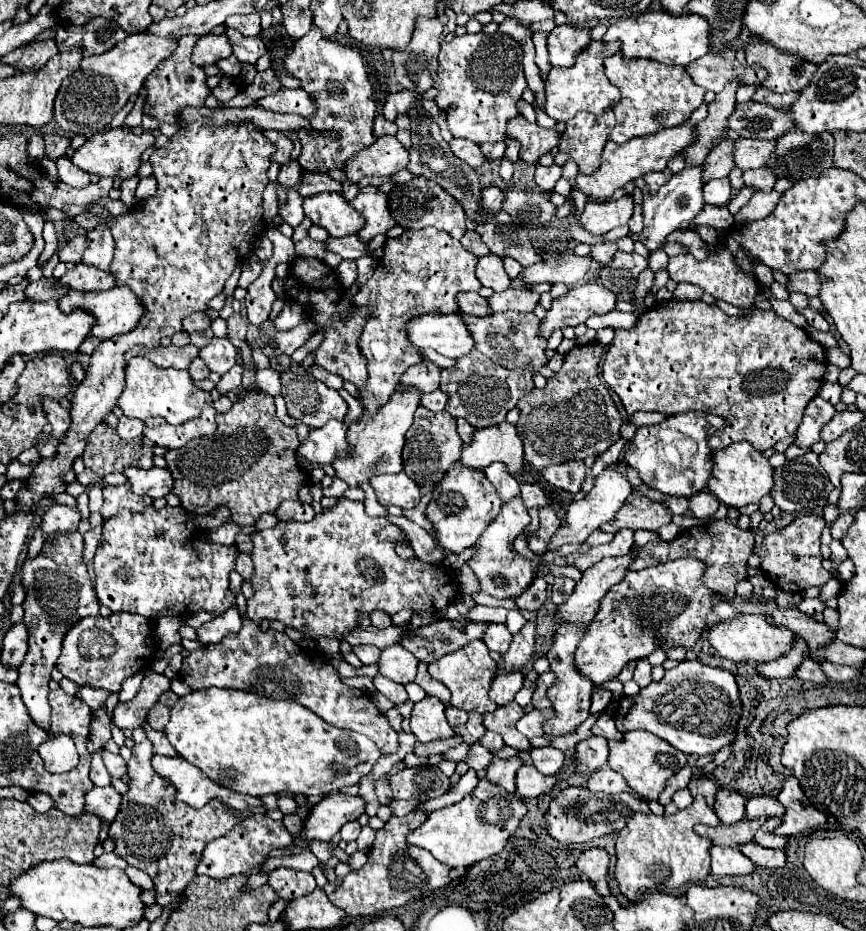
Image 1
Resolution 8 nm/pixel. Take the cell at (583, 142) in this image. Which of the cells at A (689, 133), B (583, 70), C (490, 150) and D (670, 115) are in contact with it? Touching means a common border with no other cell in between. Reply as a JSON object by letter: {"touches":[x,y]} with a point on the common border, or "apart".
{"A":{"touches":[600,162]},"B":{"touches":[588,112]},"C":"apart","D":{"touches":[615,122]}}

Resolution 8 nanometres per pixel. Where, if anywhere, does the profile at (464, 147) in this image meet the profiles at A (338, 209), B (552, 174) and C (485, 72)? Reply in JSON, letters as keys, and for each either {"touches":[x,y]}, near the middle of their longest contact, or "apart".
{"A":"apart","B":"apart","C":{"touches":[467,139]}}

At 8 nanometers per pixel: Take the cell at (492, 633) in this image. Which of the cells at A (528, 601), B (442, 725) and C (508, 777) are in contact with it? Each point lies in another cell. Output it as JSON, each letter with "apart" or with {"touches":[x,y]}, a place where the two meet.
{"A":"apart","B":"apart","C":"apart"}

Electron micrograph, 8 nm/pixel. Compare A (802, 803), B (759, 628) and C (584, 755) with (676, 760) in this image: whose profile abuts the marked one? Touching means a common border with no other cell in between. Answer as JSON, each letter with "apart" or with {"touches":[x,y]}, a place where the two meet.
{"A":"apart","B":"apart","C":{"touches":[608,753]}}

